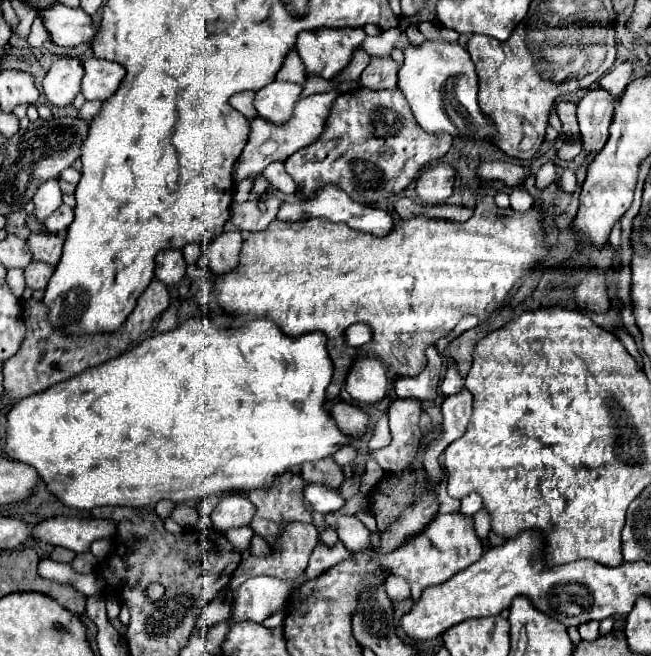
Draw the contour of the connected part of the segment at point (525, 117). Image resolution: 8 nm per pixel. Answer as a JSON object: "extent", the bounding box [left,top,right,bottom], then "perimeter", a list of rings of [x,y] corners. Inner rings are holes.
{"extent":[467,20,617,158],"perimeter":[[[529,20],[517,24],[509,40],[505,42],[499,42],[483,34],[473,34],[469,38],[467,52],[475,62],[477,76],[479,76],[479,106],[497,124],[499,136],[495,144],[505,154],[517,158],[521,131],[524,135],[524,121],[535,124],[539,136],[543,138],[555,100],[561,94],[589,88],[615,64],[617,42],[615,42],[613,26],[599,26],[599,42],[605,42],[605,54],[601,54],[601,66],[597,66],[593,74],[581,74],[581,78],[569,78],[569,82],[549,82],[549,78],[541,78],[541,74],[537,74],[537,66],[533,66],[533,54],[529,54]],[[521,120],[523,120],[522,126]]]}

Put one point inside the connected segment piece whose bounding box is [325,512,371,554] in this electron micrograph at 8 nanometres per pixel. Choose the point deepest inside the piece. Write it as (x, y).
(352, 533)

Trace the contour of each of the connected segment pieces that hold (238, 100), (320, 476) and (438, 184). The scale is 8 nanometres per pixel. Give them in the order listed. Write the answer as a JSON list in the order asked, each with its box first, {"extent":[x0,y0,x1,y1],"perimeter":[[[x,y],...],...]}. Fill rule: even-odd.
[{"extent":[231,92,257,120],"perimeter":[[[239,92],[231,98],[231,106],[237,108],[247,120],[253,120],[257,116],[257,110],[253,110],[253,92]]]},{"extent":[301,458,343,488],"perimeter":[[[325,458],[321,462],[305,462],[301,468],[301,478],[311,484],[325,484],[329,488],[339,488],[343,484],[343,472],[341,466],[337,466],[337,462],[333,462],[333,458]]]},{"extent":[415,162,455,204],"perimeter":[[[437,162],[419,176],[415,190],[425,204],[441,204],[451,196],[453,182],[455,182],[455,170],[451,168],[451,164]]]}]

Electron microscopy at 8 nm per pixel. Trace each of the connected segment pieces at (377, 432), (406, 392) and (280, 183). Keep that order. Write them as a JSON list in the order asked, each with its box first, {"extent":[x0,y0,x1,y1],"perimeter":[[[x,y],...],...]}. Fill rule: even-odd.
[{"extent":[369,416,391,450],"perimeter":[[[381,416],[373,428],[373,436],[369,440],[369,450],[385,448],[389,442],[391,442],[391,434],[389,434],[389,426],[387,426],[387,416]]]},{"extent":[393,346,441,402],"perimeter":[[[435,346],[427,348],[427,366],[419,376],[395,376],[393,390],[397,398],[415,398],[419,402],[433,402],[441,380],[441,356]]]},{"extent":[263,160,297,194],"perimeter":[[[281,160],[269,164],[269,166],[263,170],[263,176],[269,180],[269,184],[271,184],[273,188],[277,188],[277,190],[281,190],[281,192],[287,192],[287,194],[297,192],[297,186],[293,184],[293,180],[289,178],[289,174],[285,172]]]}]

